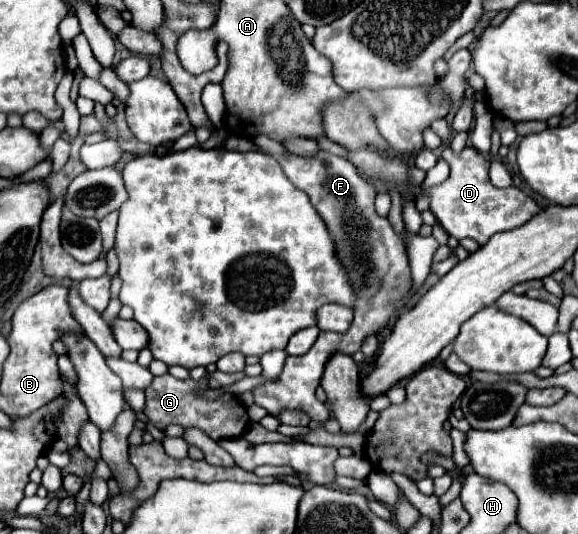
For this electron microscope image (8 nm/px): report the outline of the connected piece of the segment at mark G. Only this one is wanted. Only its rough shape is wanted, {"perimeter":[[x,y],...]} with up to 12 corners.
{"perimeter":[[169,373],[147,387],[145,415],[161,431],[199,427],[241,437],[245,405],[231,393],[193,395],[203,383]]}

